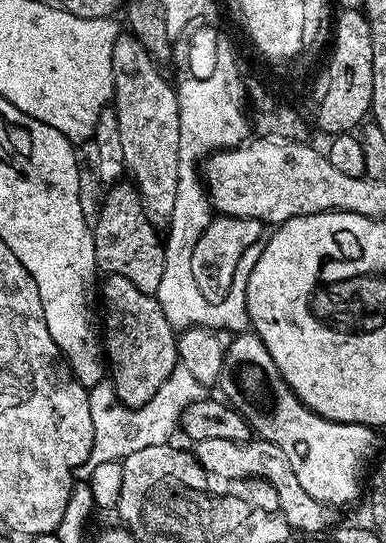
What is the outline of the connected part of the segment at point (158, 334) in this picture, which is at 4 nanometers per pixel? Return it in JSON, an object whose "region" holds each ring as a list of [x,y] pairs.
{"region":[[[105,275],[100,282],[100,298],[101,294],[102,310],[106,313],[103,318],[101,315],[100,322],[104,327],[108,381],[126,407],[147,405],[179,363],[176,327],[164,316],[157,297],[140,292],[125,276]]]}

